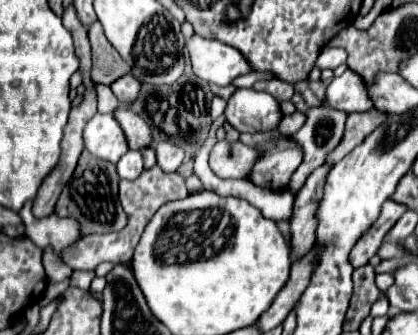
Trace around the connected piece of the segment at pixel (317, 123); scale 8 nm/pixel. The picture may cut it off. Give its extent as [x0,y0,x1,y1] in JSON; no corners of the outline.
[289,105,349,191]

